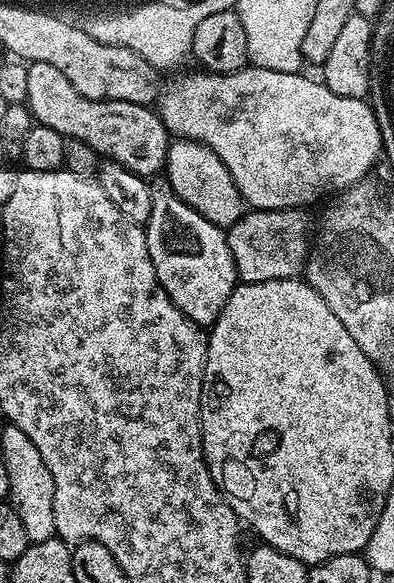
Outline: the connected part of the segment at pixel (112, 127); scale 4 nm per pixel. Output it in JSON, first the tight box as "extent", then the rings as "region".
{"extent":[26,63,170,177],"region":[[[28,63],[26,106],[36,123],[58,129],[68,139],[86,141],[105,160],[145,177],[159,176],[168,162],[170,136],[166,125],[151,106],[130,101],[87,99],[49,63]]]}

